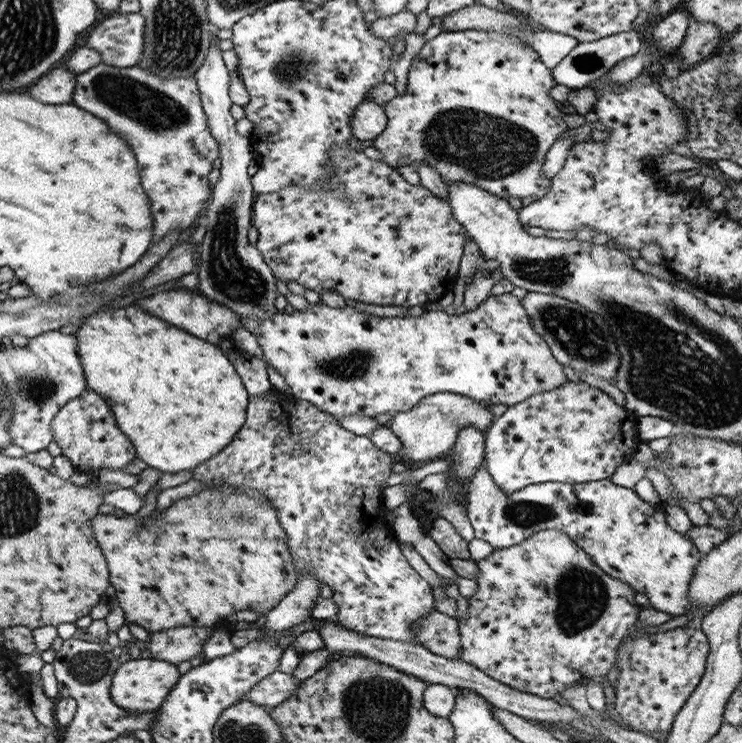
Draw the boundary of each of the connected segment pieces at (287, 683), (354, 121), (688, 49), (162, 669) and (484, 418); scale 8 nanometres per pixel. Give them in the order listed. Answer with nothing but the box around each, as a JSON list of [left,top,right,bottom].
[[242,671,299,709],[350,100,386,142],[677,20,720,69],[109,660,180,713],[387,392,493,465]]

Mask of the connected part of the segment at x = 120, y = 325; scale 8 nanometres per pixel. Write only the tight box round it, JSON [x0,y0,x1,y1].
[73,303,249,473]

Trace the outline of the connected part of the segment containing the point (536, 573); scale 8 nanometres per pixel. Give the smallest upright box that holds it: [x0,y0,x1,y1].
[457,530,638,699]

